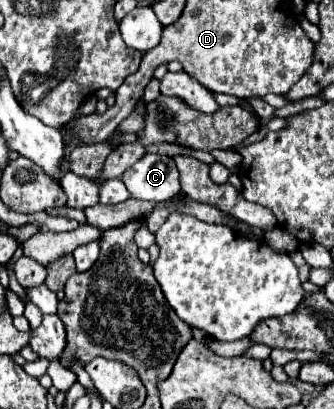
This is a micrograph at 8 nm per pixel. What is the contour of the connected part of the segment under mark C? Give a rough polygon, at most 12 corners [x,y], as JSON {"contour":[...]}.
{"contour":[[144,155],[120,177],[134,199],[180,193],[172,157]]}

